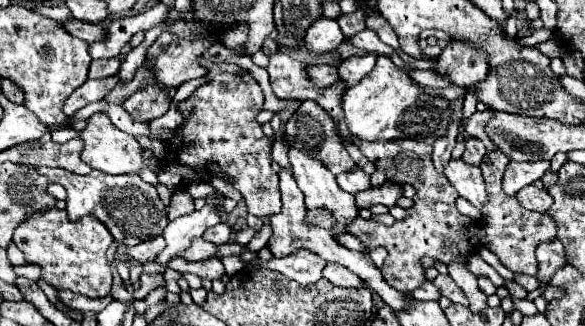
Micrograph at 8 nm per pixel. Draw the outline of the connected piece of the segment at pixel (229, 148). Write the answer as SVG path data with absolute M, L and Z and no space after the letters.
M199 59L207 69L207 83L195 89L195 93L177 105L177 111L183 115L183 123L171 131L171 137L165 139L165 157L161 159L161 173L157 179L171 193L187 189L191 183L205 181L205 171L209 173L209 163L217 165L219 171L231 175L227 181L237 191L241 191L251 213L265 221L265 227L255 233L249 241L251 251L259 251L267 245L271 237L271 227L267 217L281 211L279 181L277 173L271 169L271 141L263 135L261 125L255 121L255 115L263 109L263 93L257 81L239 65L231 63L211 63Z

